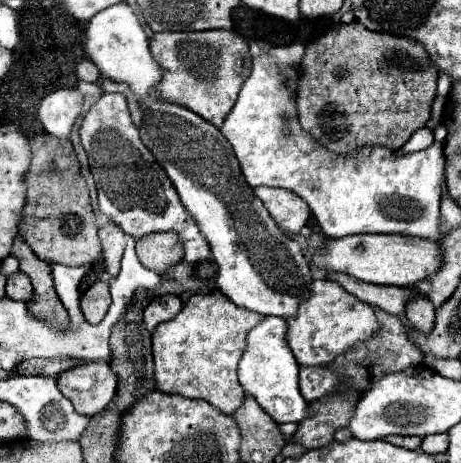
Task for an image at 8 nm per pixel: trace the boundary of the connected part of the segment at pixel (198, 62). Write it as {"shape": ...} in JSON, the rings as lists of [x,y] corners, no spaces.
{"shape":[[[211,29],[191,33],[155,33],[149,41],[153,57],[165,67],[165,79],[157,85],[157,95],[197,111],[203,119],[221,127],[229,111],[233,109],[237,95],[245,83],[245,75],[251,75],[251,53],[247,41],[235,31]]]}

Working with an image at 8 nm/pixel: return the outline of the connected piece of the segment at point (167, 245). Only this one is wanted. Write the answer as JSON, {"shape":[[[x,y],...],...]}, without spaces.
{"shape":[[[173,233],[147,235],[137,241],[137,257],[147,269],[167,275],[183,259],[183,243]]]}

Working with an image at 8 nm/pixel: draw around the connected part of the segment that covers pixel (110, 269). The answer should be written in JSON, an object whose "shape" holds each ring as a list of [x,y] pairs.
{"shape":[[[111,223],[103,229],[99,229],[99,239],[103,245],[103,257],[105,257],[107,273],[111,277],[115,277],[119,273],[119,263],[121,263],[123,249],[125,249],[125,233],[117,225]]]}

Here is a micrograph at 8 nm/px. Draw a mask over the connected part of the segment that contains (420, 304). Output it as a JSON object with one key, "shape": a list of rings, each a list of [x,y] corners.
{"shape":[[[427,297],[413,299],[413,303],[409,303],[407,307],[407,319],[415,331],[419,331],[421,335],[429,335],[435,325],[435,307]]]}

